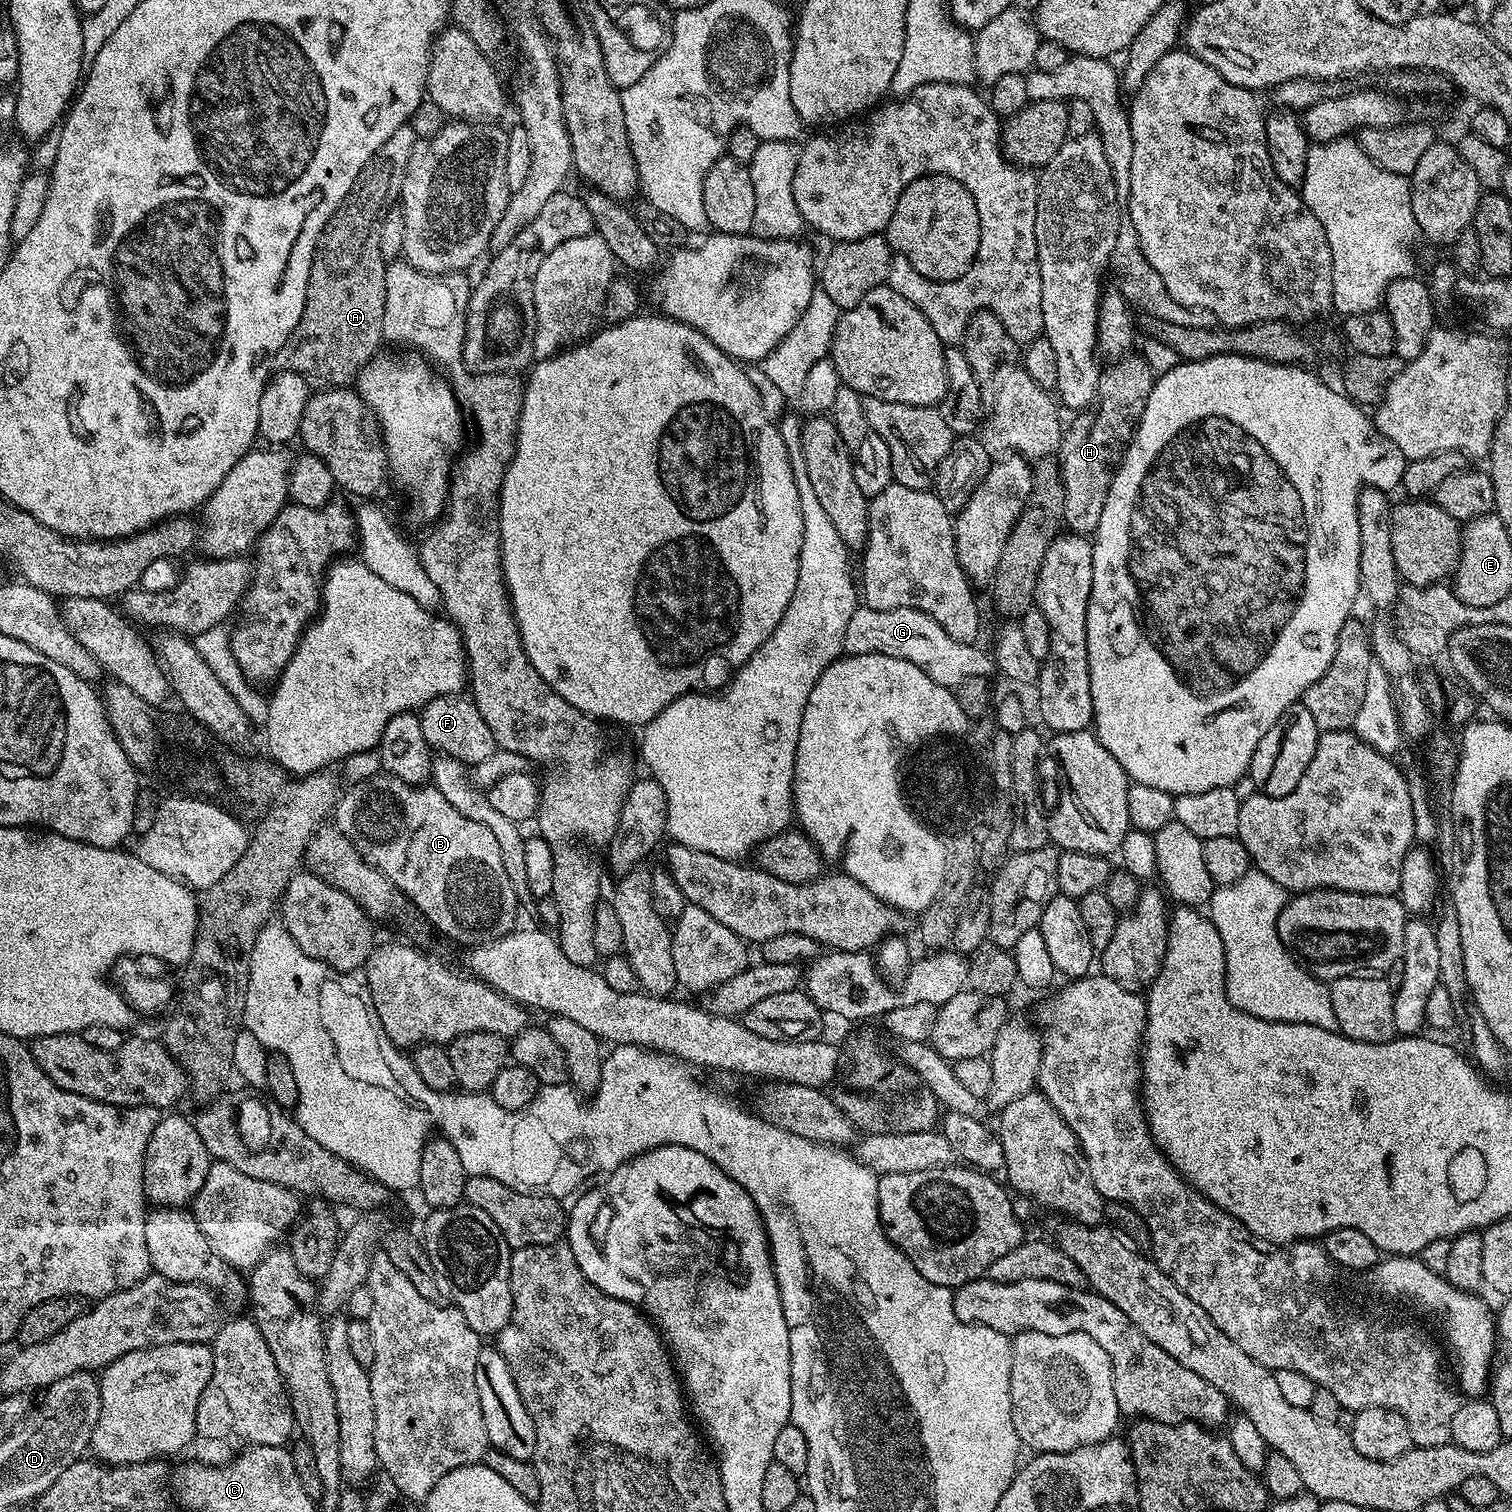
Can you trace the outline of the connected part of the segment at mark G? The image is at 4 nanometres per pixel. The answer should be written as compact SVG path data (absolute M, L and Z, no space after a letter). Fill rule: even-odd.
M867 606L857 607L855 614L850 618L850 626L846 626L846 638L844 639L844 652L850 656L858 654L886 654L890 658L902 658L906 662L914 662L934 682L955 690L958 682L965 678L978 678L979 676L991 677L994 672L994 661L987 651L983 652L972 642L958 642L934 622L926 614L922 614L913 608L895 608L894 610L874 610Z

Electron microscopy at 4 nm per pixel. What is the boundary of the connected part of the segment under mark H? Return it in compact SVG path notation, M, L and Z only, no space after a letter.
M1129 354L1113 360L1100 374L1096 398L1090 405L1090 410L1079 413L1080 416L1072 425L1067 425L1060 441L1058 463L1062 482L1064 483L1064 523L1063 527L1072 534L1095 533L1098 522L1102 518L1102 506L1106 506L1106 494L1112 485L1112 476L1120 463L1124 450L1132 440L1139 424L1146 402L1152 393L1154 375L1152 368L1140 354Z

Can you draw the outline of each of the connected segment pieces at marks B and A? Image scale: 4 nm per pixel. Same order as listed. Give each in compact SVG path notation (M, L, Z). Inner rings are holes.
M381 774L378 776L370 776L363 782L353 783L351 787L352 789L350 789L345 796L343 793L343 795L337 799L334 809L334 820L336 816L334 828L353 844L358 854L366 863L378 869L378 871L381 871L401 894L403 894L408 901L411 901L411 907L415 909L417 913L420 911L442 935L449 936L450 939L457 940L460 944L475 946L502 938L517 927L516 908L518 908L518 901L514 889L510 886L510 881L506 876L506 869L502 866L502 857L499 854L497 839L494 838L486 826L479 822L472 822L466 818L465 815L457 812L451 804L446 802L446 798L433 786L407 784L406 782L402 782L402 778L394 778L387 774Z
M409 123L398 126L386 142L370 158L370 162L358 174L350 194L334 210L326 222L316 243L310 266L310 278L306 286L306 302L298 326L290 338L278 350L275 367L282 372L297 372L309 385L317 389L348 386L359 377L360 372L381 351L384 340L384 315L386 314L386 261L382 254L382 222L386 222L389 212L397 207L417 136Z

